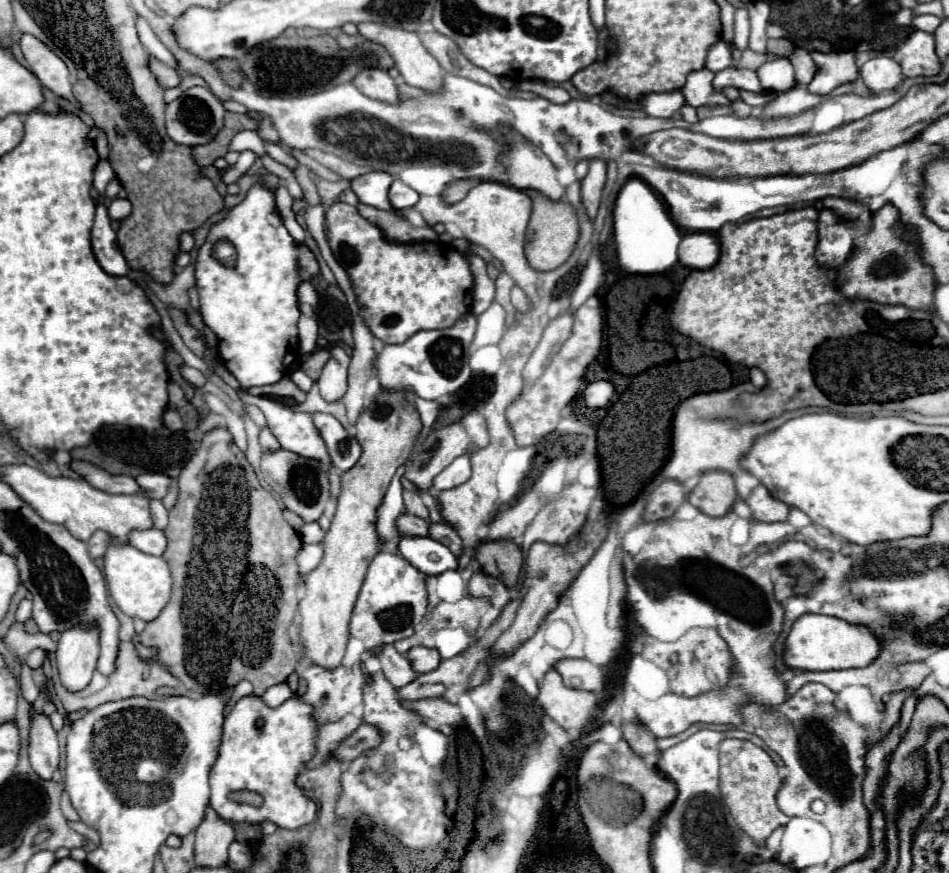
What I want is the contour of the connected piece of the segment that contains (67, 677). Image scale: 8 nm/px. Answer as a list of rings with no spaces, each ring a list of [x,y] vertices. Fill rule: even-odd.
[[[74,627],[62,633],[56,649],[56,667],[66,691],[78,693],[88,687],[96,671],[98,653],[98,629],[84,631],[84,627]]]

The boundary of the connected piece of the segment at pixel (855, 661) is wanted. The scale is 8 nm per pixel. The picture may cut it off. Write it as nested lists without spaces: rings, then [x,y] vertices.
[[[802,615],[788,635],[786,643],[786,663],[792,669],[806,671],[830,671],[830,669],[850,669],[850,667],[868,667],[878,659],[888,639],[876,635],[868,625],[850,625],[844,619],[832,615]]]

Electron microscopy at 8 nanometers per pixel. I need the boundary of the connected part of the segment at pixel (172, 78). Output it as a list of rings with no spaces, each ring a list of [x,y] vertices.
[[[150,59],[150,69],[162,87],[178,87],[180,85],[180,73],[176,69],[172,69],[160,61],[154,61],[154,59]]]

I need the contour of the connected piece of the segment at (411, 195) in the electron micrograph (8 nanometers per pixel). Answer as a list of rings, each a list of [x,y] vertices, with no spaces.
[[[394,179],[392,187],[390,187],[390,203],[394,209],[408,209],[414,207],[418,203],[420,195],[408,187],[402,179]]]

